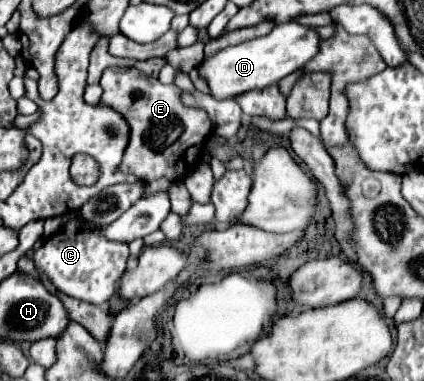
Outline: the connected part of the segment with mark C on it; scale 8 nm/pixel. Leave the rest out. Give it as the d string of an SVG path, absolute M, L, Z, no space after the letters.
M79 211L69 213L69 221L57 229L43 245L35 251L35 265L39 273L47 275L53 285L69 297L87 301L87 303L107 303L115 293L117 281L125 271L129 245L105 239L105 225L93 225L81 217Z

